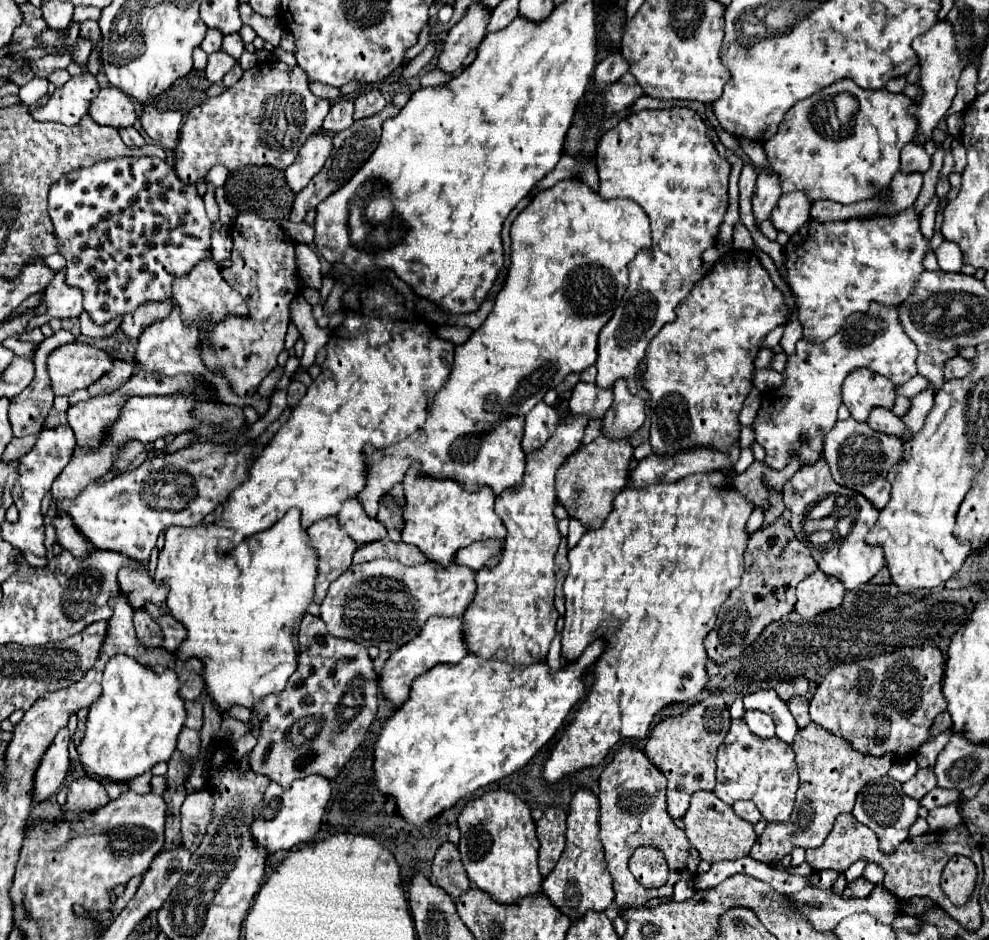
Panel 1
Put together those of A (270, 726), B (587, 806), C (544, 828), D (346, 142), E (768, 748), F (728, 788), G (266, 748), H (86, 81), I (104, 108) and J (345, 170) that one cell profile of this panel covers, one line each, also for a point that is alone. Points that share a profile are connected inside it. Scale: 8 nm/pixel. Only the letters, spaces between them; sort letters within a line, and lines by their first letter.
A G
B
C
D J
E F
H
I

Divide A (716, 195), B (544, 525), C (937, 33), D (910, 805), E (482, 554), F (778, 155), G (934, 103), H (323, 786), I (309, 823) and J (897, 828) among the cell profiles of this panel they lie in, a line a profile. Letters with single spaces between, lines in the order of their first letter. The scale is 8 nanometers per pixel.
A
B
C G
D J
E
F
H I

